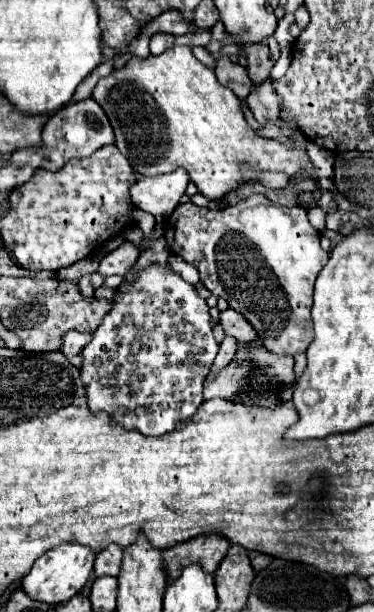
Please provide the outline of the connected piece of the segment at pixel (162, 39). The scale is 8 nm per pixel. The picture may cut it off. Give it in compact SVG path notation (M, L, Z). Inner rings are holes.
M155 34L151 38L151 54L153 56L163 54L167 48L173 46L173 40L175 40L175 36L171 36L171 34Z

